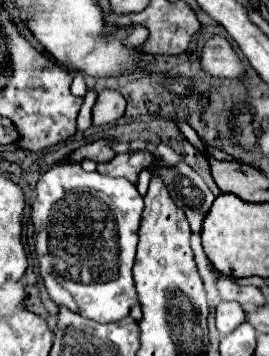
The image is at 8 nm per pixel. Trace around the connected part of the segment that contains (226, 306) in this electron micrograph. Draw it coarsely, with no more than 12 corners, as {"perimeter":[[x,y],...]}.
{"perimeter":[[220,302],[216,328],[230,334],[246,320],[236,302]]}

